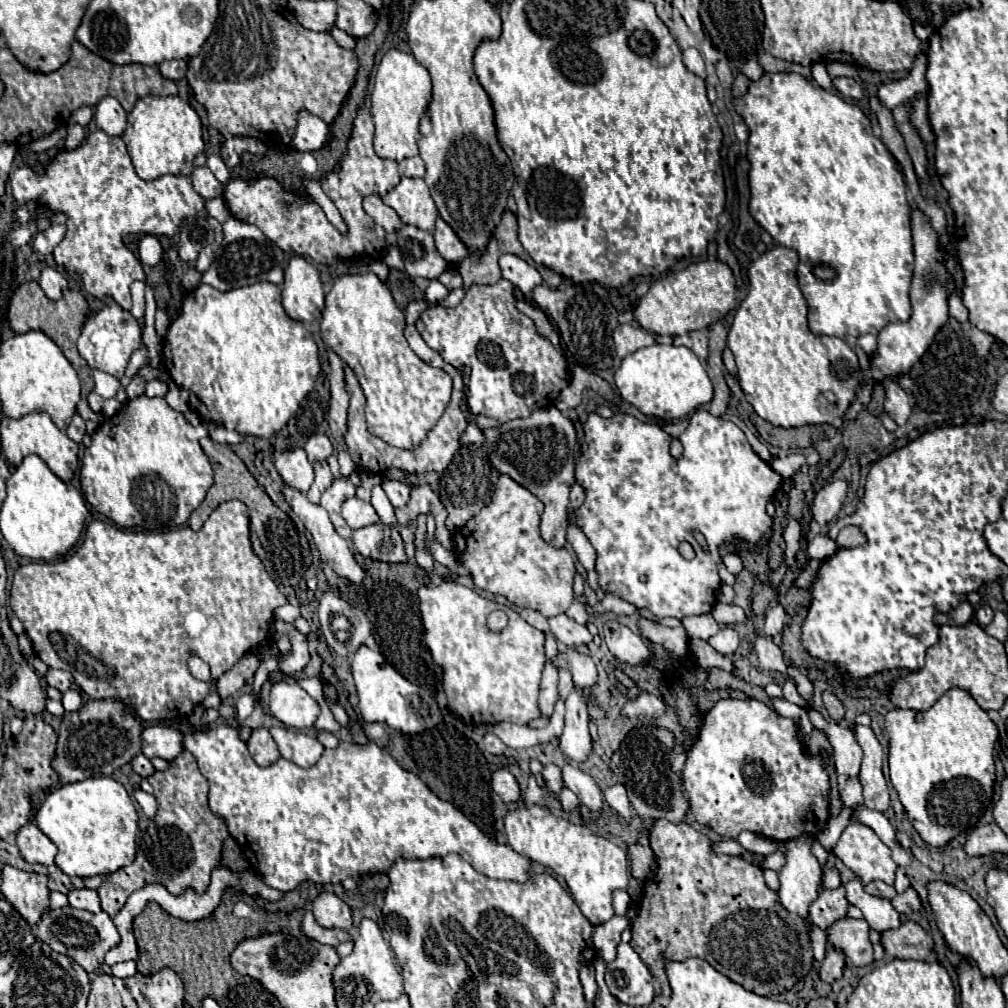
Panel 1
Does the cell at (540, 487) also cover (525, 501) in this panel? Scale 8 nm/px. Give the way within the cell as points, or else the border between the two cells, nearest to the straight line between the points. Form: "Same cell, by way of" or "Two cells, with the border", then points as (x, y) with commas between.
Two cells, with the border (501, 475), (508, 475), (514, 482), (532, 492), (536, 498), (539, 498), (544, 503), (540, 532), (542, 538), (549, 545), (556, 547)

